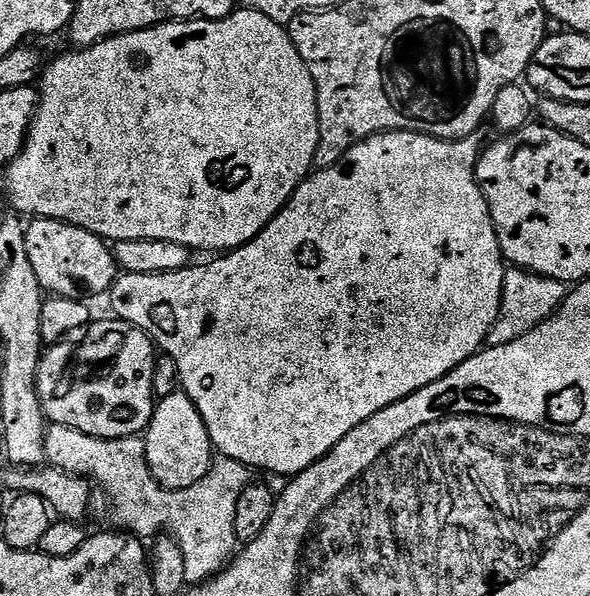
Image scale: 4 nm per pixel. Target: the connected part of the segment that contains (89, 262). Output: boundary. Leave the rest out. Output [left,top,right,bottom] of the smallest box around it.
[25,218,119,298]

